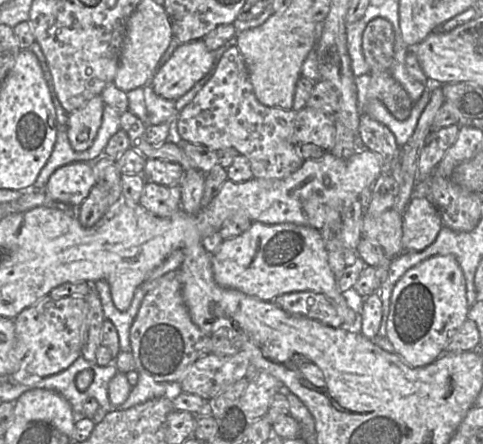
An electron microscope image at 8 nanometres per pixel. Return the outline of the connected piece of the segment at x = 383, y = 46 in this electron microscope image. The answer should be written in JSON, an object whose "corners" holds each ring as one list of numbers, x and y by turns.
{"corners":[[378,17,370,21,364,31,362,50,370,67,367,100,379,99,397,120,407,119,411,113,413,102,405,89,391,74,395,47,393,27,386,19]]}

